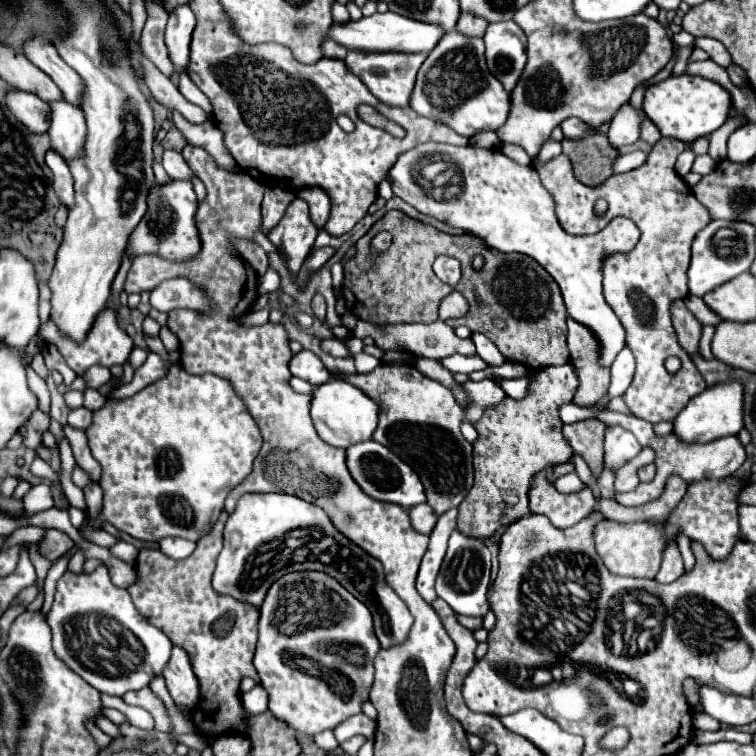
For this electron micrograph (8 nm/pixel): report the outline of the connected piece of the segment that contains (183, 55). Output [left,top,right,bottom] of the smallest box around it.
[165,5,195,71]

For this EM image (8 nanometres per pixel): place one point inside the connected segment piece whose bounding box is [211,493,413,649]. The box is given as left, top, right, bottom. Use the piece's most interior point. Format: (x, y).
(270, 534)

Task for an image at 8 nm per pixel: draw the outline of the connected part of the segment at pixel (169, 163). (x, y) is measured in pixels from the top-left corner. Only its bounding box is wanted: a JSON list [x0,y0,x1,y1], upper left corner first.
[163,149,195,181]

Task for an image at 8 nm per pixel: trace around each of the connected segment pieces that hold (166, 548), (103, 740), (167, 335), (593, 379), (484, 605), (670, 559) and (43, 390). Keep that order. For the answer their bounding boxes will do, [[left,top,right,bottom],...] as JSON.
[[159,537,195,559],[87,723,113,747],[159,327,179,351],[567,319,609,407],[435,531,491,617],[655,543,683,583],[26,365,50,414]]

